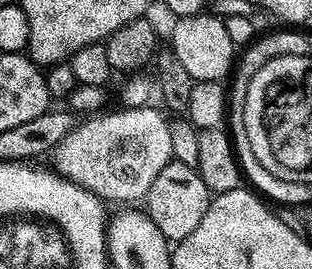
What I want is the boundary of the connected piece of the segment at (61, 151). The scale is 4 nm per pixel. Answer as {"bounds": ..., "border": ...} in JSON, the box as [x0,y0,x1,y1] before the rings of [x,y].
{"bounds":[52,105,175,202],"border":[[[150,105],[138,109],[118,107],[115,113],[102,111],[87,116],[52,150],[53,168],[72,183],[95,193],[103,202],[141,202],[156,175],[175,156],[174,133],[166,122],[167,114],[161,108],[154,108]]]}

